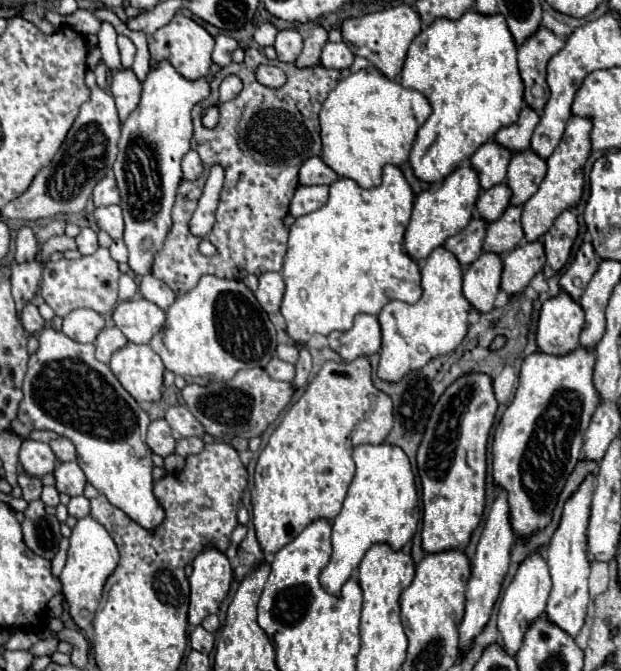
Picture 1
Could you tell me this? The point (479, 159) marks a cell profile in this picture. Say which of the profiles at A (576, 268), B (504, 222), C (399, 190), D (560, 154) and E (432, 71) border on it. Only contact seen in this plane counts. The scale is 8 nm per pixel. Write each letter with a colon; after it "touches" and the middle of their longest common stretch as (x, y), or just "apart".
A: apart
B: apart
C: apart
D: apart
E: touches (479, 146)

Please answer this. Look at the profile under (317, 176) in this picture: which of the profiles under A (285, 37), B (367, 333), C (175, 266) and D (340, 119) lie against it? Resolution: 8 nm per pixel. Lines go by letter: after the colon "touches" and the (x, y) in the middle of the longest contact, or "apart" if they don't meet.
A: apart
B: apart
C: touches (302, 164)
D: touches (329, 166)

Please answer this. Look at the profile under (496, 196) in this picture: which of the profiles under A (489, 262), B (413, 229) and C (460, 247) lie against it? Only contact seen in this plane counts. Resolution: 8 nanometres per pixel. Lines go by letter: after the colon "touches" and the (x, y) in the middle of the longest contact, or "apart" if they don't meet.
A: apart
B: touches (475, 202)
C: touches (482, 217)

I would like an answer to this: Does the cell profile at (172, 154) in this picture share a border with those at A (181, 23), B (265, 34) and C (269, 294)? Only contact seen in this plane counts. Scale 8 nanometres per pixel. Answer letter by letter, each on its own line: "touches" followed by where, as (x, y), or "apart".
A: touches (177, 70)
B: apart
C: apart

